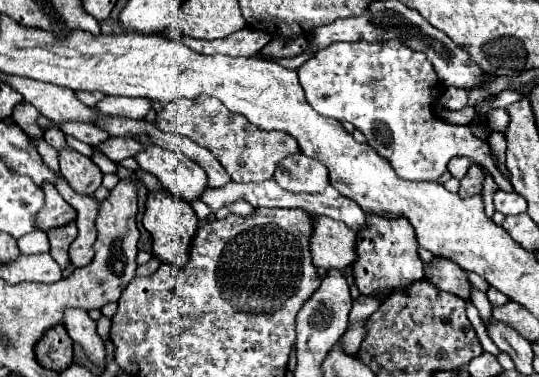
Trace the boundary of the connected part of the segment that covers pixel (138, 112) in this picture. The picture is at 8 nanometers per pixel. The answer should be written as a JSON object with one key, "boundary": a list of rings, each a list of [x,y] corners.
{"boundary":[[[105,96],[101,102],[95,104],[95,110],[101,110],[101,114],[109,114],[109,118],[145,118],[145,114],[151,110],[151,100]]]}

